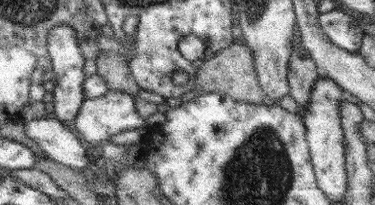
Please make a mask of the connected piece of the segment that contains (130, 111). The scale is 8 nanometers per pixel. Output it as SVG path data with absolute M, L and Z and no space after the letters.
M107 92L100 99L86 98L83 108L79 111L77 118L73 121L73 128L81 134L85 142L99 149L101 144L109 142L111 136L123 131L131 131L135 128L147 127L147 120L139 114L135 104L135 98L127 92Z

